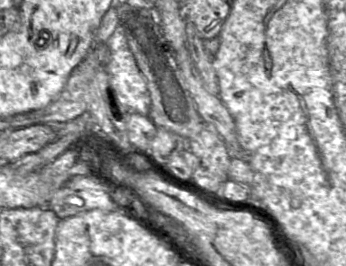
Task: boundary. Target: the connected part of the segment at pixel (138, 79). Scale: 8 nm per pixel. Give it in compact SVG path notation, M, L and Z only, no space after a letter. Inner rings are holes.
M118 24L105 43L111 52L105 70L118 101L128 114L148 117L151 98L147 83L137 67L122 25Z

